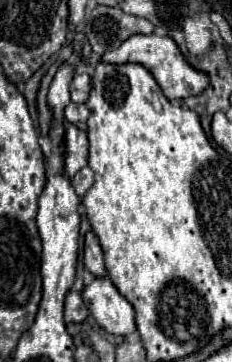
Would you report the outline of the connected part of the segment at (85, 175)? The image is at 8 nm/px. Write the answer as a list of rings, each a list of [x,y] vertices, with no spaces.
[[[85,166],[85,168],[81,168],[81,170],[73,176],[71,186],[75,188],[75,194],[81,198],[81,196],[87,192],[87,188],[91,186],[91,182],[93,182],[93,172],[91,172],[89,166]]]

